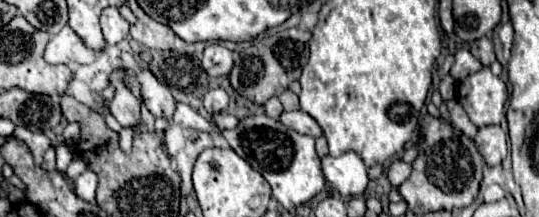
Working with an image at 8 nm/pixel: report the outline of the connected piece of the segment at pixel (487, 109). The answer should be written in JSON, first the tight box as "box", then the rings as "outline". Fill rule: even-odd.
{"box":[457,67,507,127],"outline":[[[483,67],[459,83],[457,101],[463,105],[475,127],[499,125],[505,115],[507,87],[489,67]]]}

